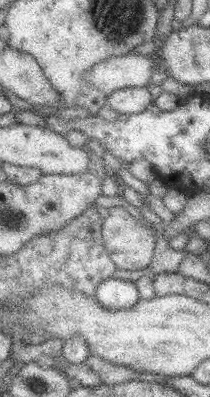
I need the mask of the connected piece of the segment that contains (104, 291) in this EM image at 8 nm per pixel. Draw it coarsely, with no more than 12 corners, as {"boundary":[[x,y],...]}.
{"boundary":[[109,278],[95,299],[108,310],[131,309],[141,295],[135,282]]}

